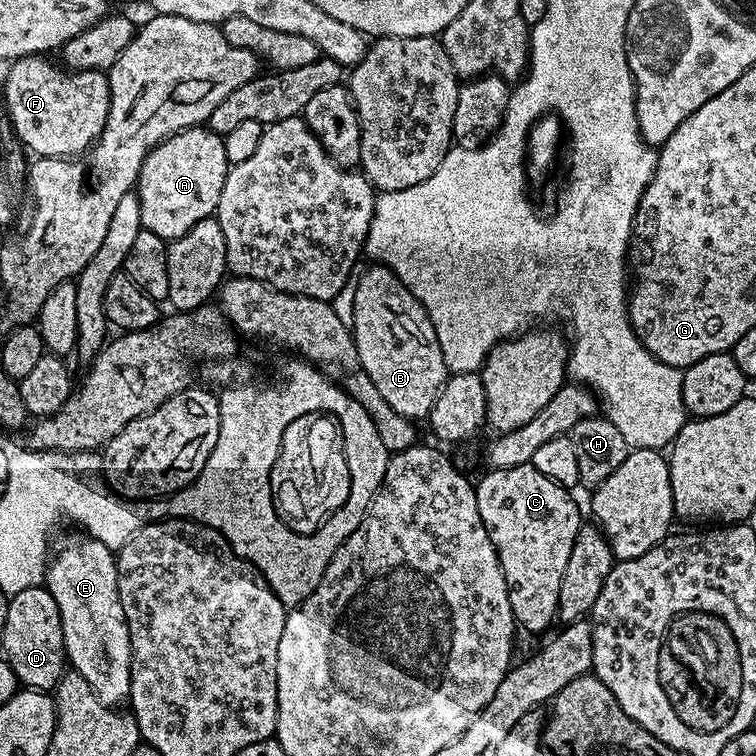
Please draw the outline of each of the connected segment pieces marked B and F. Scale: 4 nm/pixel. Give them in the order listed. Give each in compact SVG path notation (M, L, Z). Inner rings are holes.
M373 263L364 273L359 273L357 290L354 293L352 337L358 350L360 366L374 382L374 390L386 398L386 402L398 414L413 422L423 421L430 414L438 394L450 373L442 358L442 346L438 346L438 334L426 314L424 305L402 286L402 282L383 264Z
M44 54L21 56L11 61L9 77L2 83L4 100L8 103L6 113L12 120L13 130L17 138L29 153L41 156L58 156L71 158L87 152L106 126L106 118L110 114L110 86L108 77L103 71L71 71L65 70L59 63L51 64Z

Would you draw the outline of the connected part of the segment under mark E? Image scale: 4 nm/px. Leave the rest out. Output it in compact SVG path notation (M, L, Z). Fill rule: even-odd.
M80 534L77 540L70 541L57 556L55 553L51 557L46 568L46 587L54 602L58 602L67 663L89 684L102 703L109 706L123 705L120 703L125 703L130 694L132 651L126 614L122 614L122 602L118 598L118 574L113 549L102 546L102 542L93 536Z

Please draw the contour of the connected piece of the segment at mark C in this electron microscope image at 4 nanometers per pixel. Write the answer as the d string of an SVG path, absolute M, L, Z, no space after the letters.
M532 463L523 464L522 466L514 466L513 468L493 468L485 471L485 473L485 476L480 480L480 484L478 480L478 483L475 485L476 497L478 498L478 514L482 514L482 522L486 526L486 530L494 542L494 550L498 554L498 562L502 566L502 574L506 578L512 619L519 625L519 627L521 624L521 626L528 632L545 631L544 633L547 633L549 631L547 628L551 626L552 619L555 621L560 611L558 592L562 586L562 574L566 574L566 562L570 562L570 550L574 550L574 538L582 526L582 520L580 520L580 508L576 505L576 500L572 497L573 493L569 491L569 489L563 488L560 484L556 484L550 478L546 478L546 474L542 474L538 471Z

